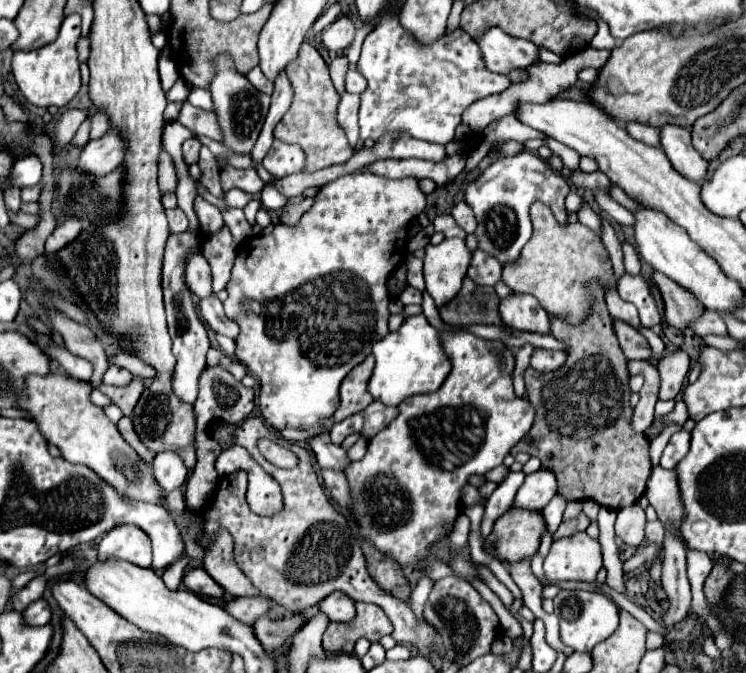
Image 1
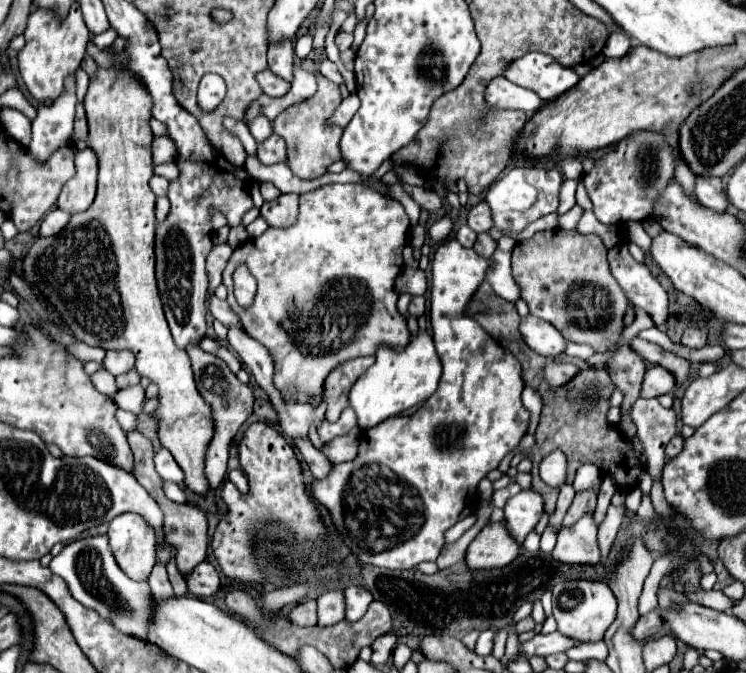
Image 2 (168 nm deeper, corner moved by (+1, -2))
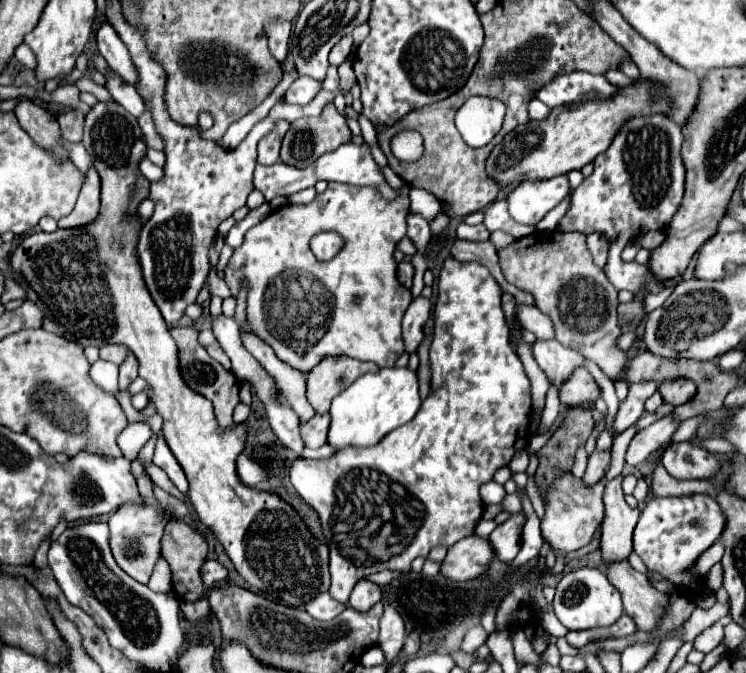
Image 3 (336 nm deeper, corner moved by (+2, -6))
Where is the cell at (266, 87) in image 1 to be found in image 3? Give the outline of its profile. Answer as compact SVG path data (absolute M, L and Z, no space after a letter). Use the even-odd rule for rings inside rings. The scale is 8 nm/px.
M299 77L285 91L285 103L307 105L319 93L319 89L321 89L321 83L319 81L313 81L311 77Z

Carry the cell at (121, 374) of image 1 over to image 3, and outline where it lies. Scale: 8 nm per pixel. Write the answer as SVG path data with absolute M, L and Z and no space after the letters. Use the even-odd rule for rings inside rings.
M105 345L101 347L101 359L111 361L115 365L121 365L127 357L127 349L123 345Z

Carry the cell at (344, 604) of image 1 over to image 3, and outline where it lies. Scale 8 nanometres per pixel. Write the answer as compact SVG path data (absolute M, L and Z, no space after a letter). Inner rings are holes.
M359 581L349 597L349 605L359 613L367 613L377 601L381 601L381 589L371 581Z

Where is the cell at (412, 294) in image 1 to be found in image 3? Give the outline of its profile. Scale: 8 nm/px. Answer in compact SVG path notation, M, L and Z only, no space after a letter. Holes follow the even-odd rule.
M417 297L411 301L405 317L403 317L403 337L405 337L405 351L413 353L419 343L423 341L425 323L431 315L431 301L425 297Z

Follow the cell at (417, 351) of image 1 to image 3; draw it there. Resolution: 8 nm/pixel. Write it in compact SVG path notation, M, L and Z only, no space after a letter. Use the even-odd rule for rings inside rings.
M383 367L375 373L365 373L361 375L351 387L347 387L343 393L339 393L333 399L331 405L331 429L329 429L329 439L327 443L333 445L335 449L345 449L349 445L353 447L369 447L375 445L377 441L381 441L389 431L405 425L407 421L411 421L415 417L415 413L421 407L421 397L419 397L419 379L417 379L417 371L409 369L409 367Z

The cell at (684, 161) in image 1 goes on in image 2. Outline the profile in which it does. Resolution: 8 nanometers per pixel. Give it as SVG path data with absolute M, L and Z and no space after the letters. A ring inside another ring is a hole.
M696 177L696 195L702 205L714 209L716 213L726 213L730 207L722 179Z

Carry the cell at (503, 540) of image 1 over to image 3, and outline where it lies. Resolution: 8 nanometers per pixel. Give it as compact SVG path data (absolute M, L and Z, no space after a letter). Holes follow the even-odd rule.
M469 535L449 547L441 573L451 581L469 581L483 575L493 559L495 551L491 549L489 539Z

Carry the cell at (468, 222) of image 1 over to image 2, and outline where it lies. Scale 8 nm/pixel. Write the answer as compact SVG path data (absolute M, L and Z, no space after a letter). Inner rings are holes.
M486 201L478 203L474 209L470 209L468 213L468 225L476 231L476 233L482 233L482 231L488 231L494 221L490 217L490 207L486 205Z

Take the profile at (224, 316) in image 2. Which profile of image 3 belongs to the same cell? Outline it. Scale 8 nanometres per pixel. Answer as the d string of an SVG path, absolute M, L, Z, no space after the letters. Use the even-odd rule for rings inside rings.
M241 333L241 341L243 341L245 349L261 363L261 367L277 381L279 389L283 391L291 409L299 415L301 423L307 423L315 415L315 411L305 397L305 375L299 373L297 369L281 363L275 357L273 349L269 345L265 345L265 341L261 341L255 333Z

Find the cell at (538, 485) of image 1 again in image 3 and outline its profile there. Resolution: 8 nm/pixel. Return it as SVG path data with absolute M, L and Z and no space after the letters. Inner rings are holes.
M513 513L503 525L497 525L495 531L489 535L489 541L495 549L497 559L509 563L521 549L521 533L525 525L525 513Z

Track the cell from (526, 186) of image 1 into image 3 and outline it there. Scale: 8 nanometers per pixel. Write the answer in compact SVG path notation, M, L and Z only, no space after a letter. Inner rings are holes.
M567 175L543 181L523 181L507 193L509 215L523 225L537 225L569 191Z

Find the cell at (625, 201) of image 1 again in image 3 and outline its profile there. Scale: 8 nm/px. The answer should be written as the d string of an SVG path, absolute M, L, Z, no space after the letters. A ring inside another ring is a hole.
M647 231L647 233L643 233L641 237L639 237L639 243L643 245L643 247L647 247L647 249L657 249L661 243L665 241L665 231Z

